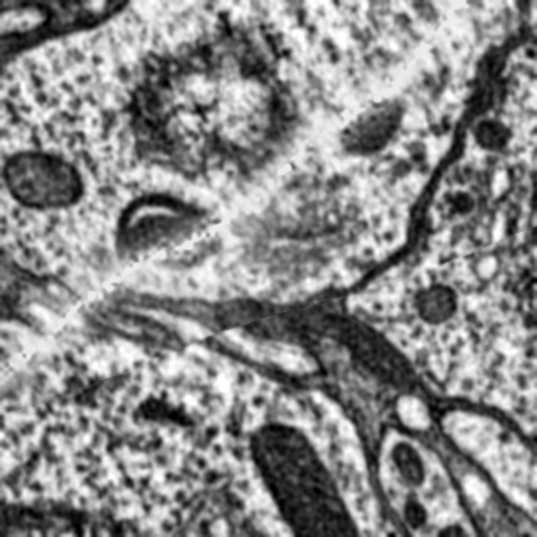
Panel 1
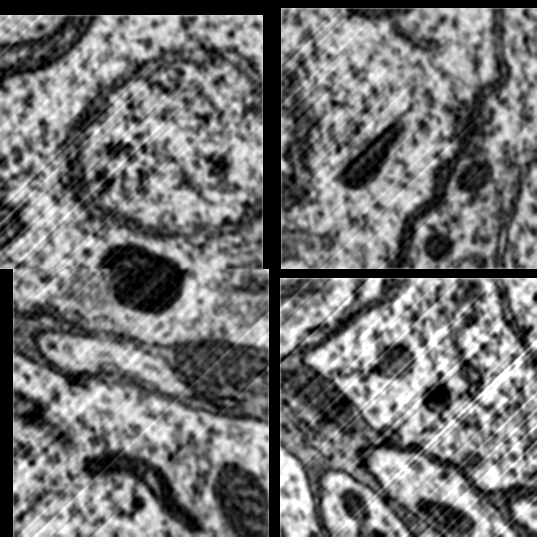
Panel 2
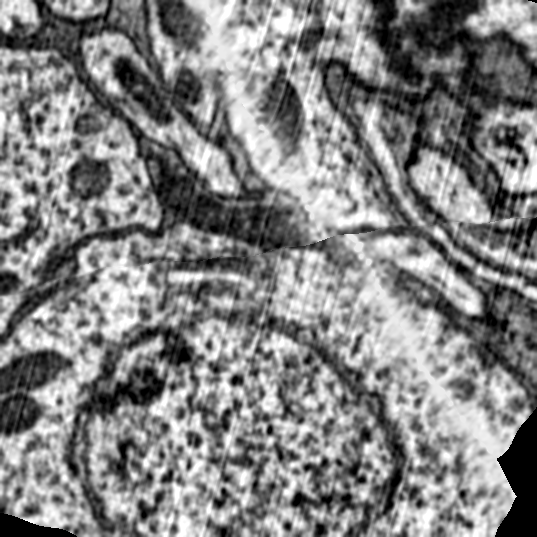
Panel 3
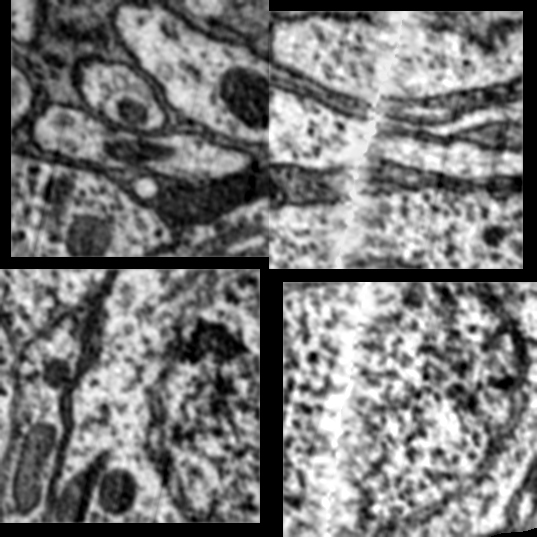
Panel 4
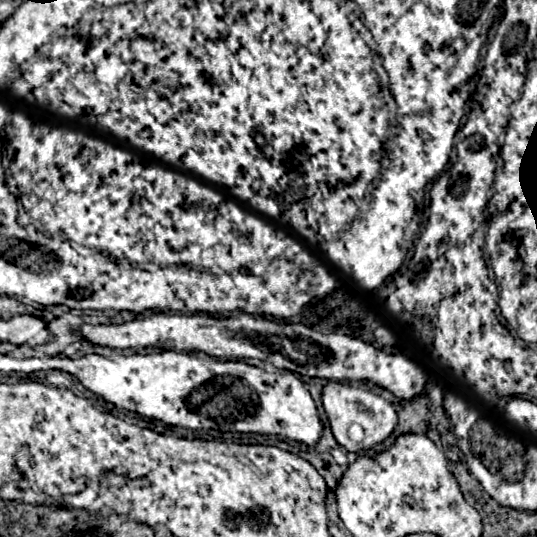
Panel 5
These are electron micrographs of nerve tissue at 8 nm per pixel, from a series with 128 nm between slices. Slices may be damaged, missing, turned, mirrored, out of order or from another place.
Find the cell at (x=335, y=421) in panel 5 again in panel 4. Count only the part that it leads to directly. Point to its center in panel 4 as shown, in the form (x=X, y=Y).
(x=128, y=100)

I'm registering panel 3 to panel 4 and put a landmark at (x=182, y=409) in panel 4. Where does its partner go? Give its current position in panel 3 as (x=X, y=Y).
(x=107, y=380)

